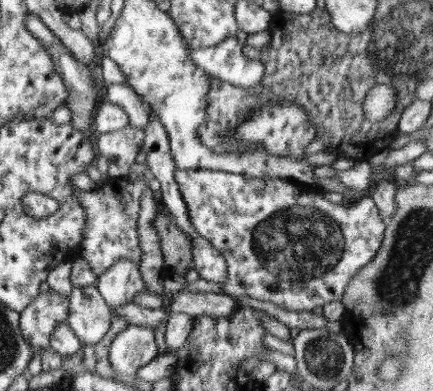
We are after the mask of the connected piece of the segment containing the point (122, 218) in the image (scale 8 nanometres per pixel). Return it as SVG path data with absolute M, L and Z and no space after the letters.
M143 174L138 176L135 181L130 181L127 176L110 177L89 191L73 189L77 202L81 202L81 206L87 212L85 233L83 233L80 244L80 257L87 260L87 264L91 266L95 276L99 277L119 258L131 258L133 262L141 263L137 220L139 220L139 210L141 210L141 194L148 189L149 185Z

